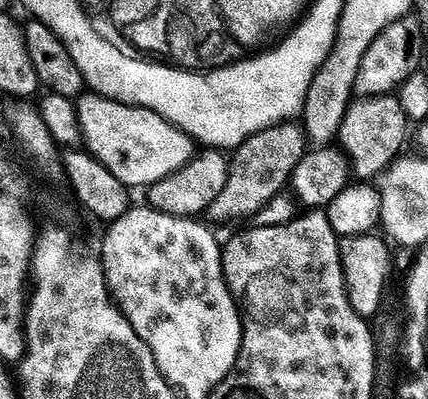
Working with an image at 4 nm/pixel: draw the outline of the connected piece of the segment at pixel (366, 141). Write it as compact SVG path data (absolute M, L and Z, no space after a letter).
M390 95L361 96L354 99L342 120L338 132L338 143L341 142L349 158L352 175L360 181L367 182L377 174L382 174L395 162L402 153L402 146L407 136L409 119L401 107L398 97Z

